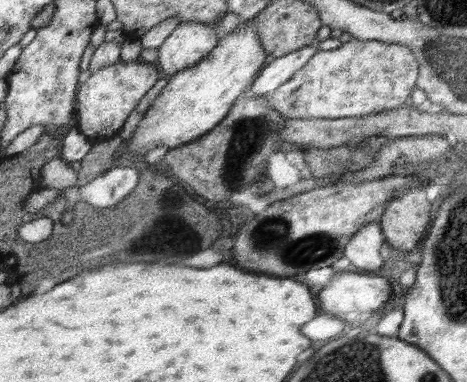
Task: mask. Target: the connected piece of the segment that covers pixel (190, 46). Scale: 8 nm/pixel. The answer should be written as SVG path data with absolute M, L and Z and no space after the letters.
M198 22L180 24L158 47L156 63L170 76L199 63L220 40L215 26Z

